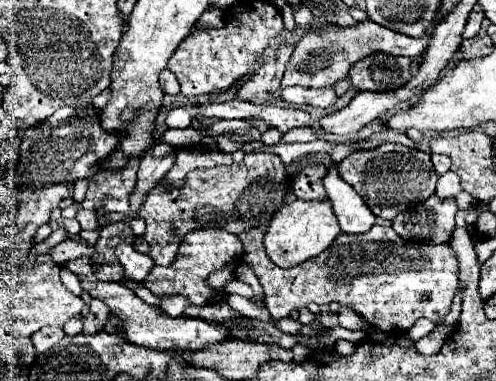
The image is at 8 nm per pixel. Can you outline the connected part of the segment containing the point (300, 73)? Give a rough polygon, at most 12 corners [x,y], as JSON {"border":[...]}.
{"border":[[371,20],[309,30],[281,88],[323,88],[367,54],[417,58],[429,38]]}

